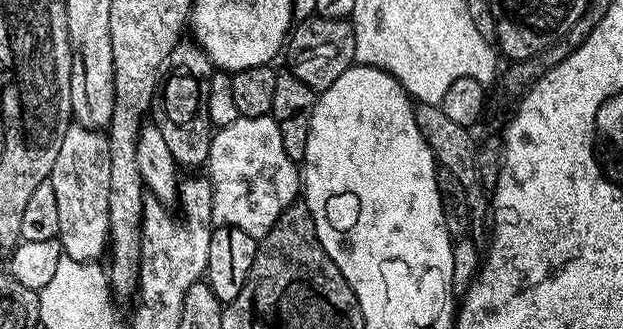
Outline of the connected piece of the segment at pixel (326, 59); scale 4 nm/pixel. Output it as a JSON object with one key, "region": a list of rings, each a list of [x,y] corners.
{"region":[[[311,17],[299,20],[293,26],[286,40],[286,55],[288,51],[287,70],[298,81],[310,85],[314,93],[330,89],[334,81],[344,72],[345,67],[351,67],[355,57],[355,33],[348,19],[322,19]]]}

